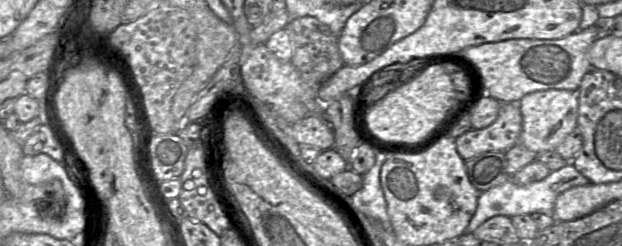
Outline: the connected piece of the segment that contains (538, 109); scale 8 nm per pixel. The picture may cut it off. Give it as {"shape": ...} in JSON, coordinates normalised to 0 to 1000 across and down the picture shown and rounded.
{"shape":[[[883,362],[844,386],[834,415],[839,537],[834,581],[852,614],[871,622],[892,602],[928,516],[929,378]]]}

